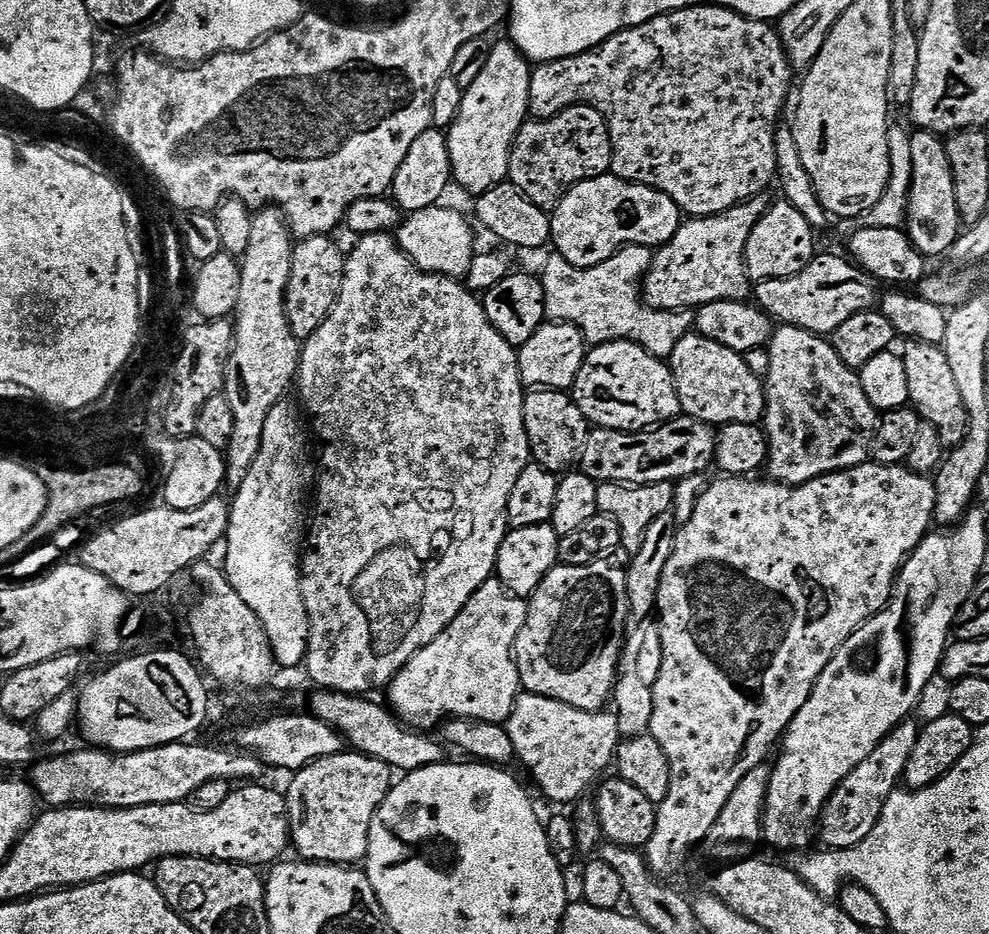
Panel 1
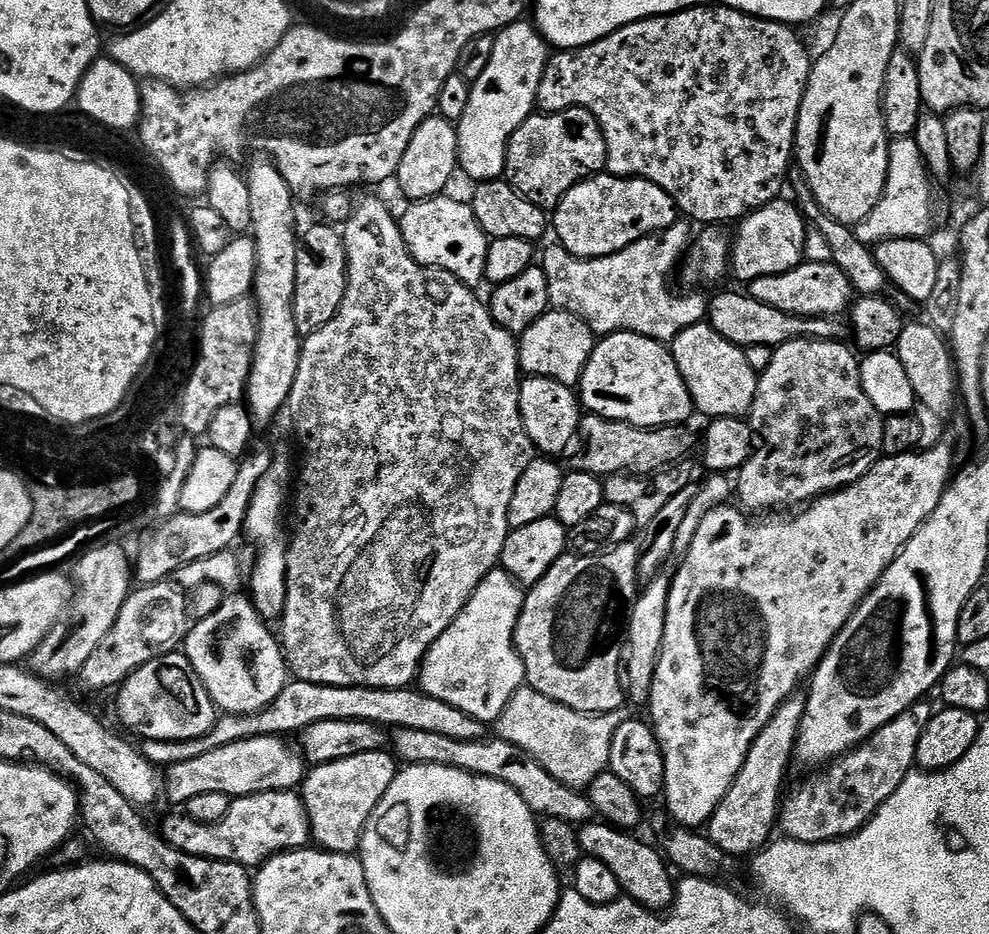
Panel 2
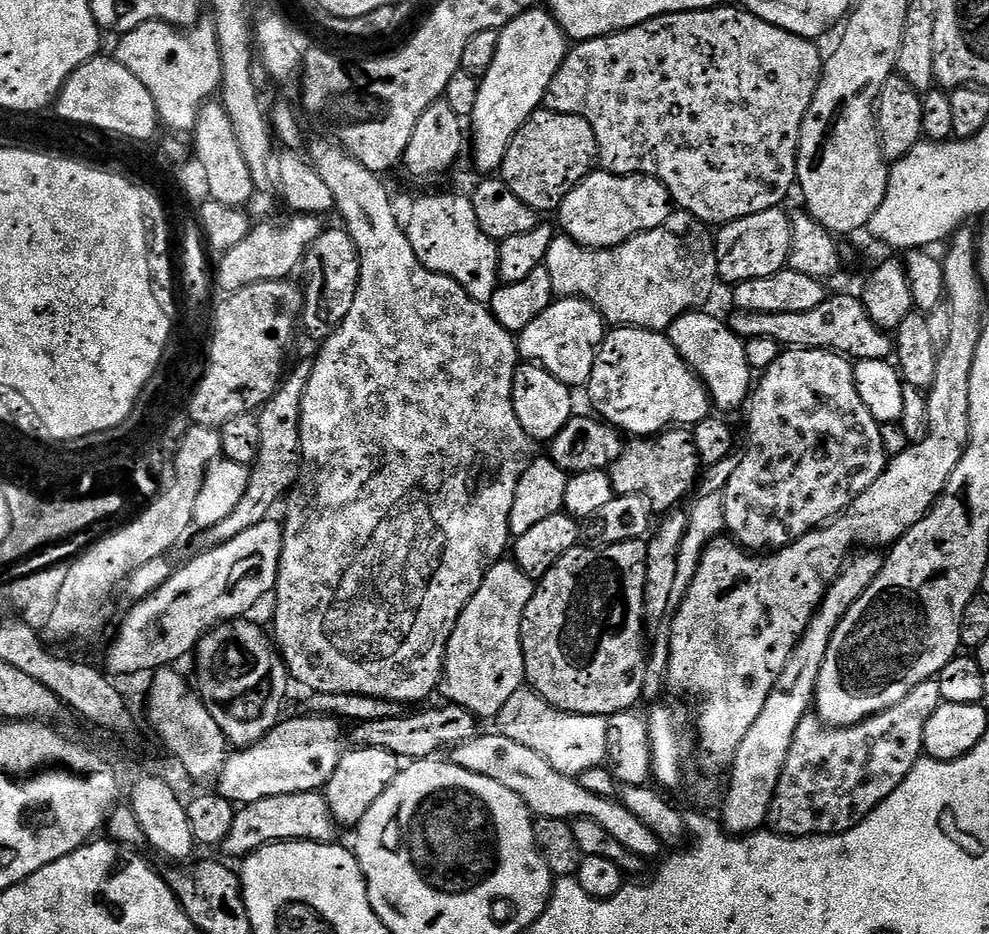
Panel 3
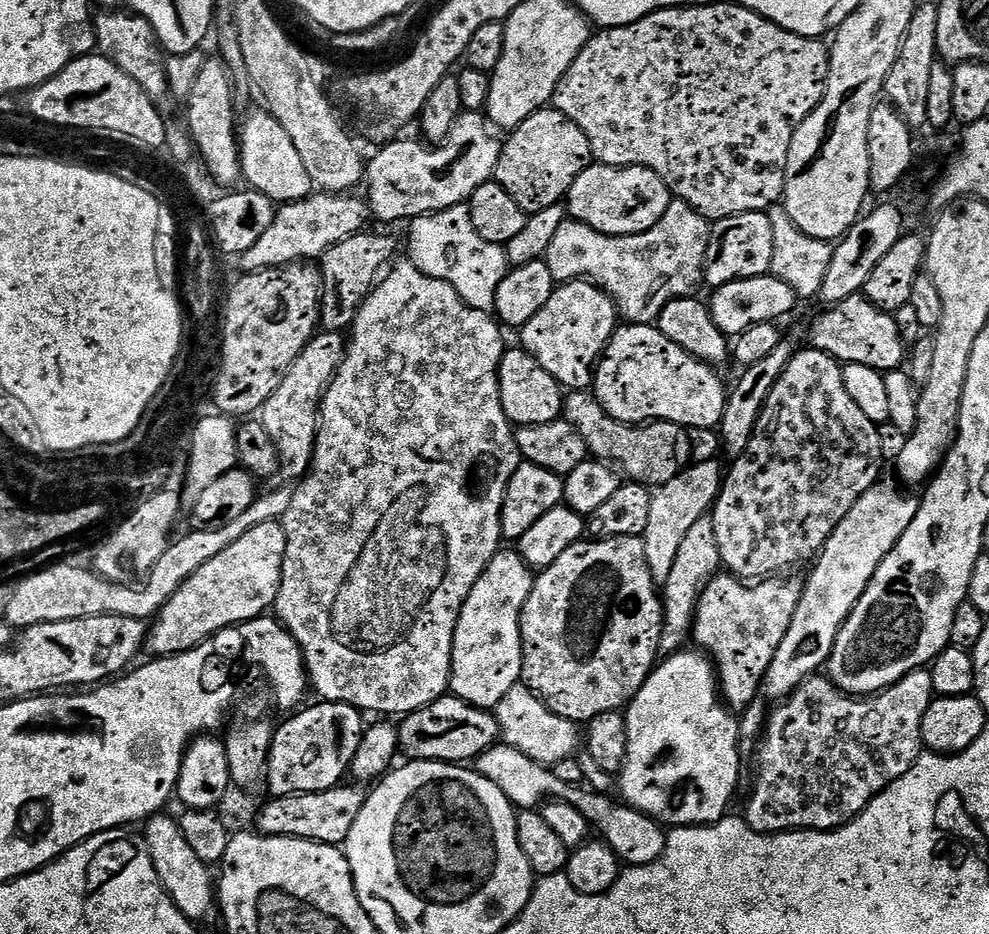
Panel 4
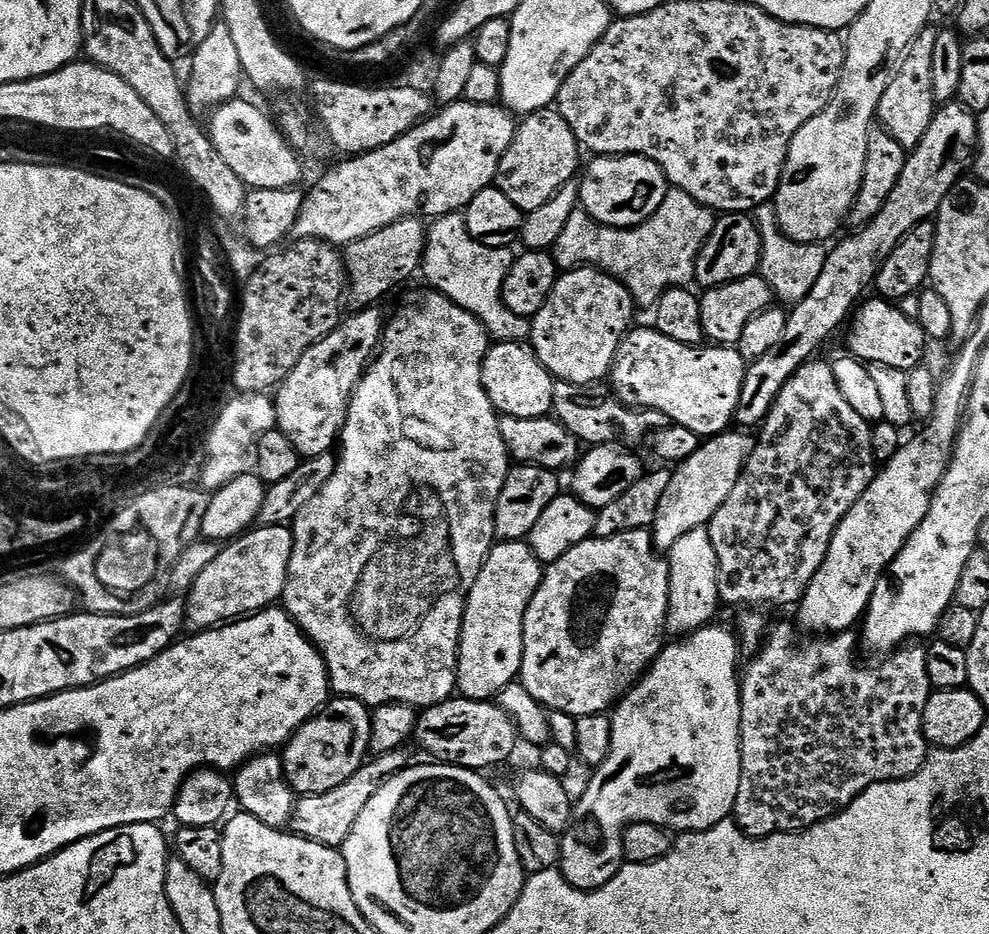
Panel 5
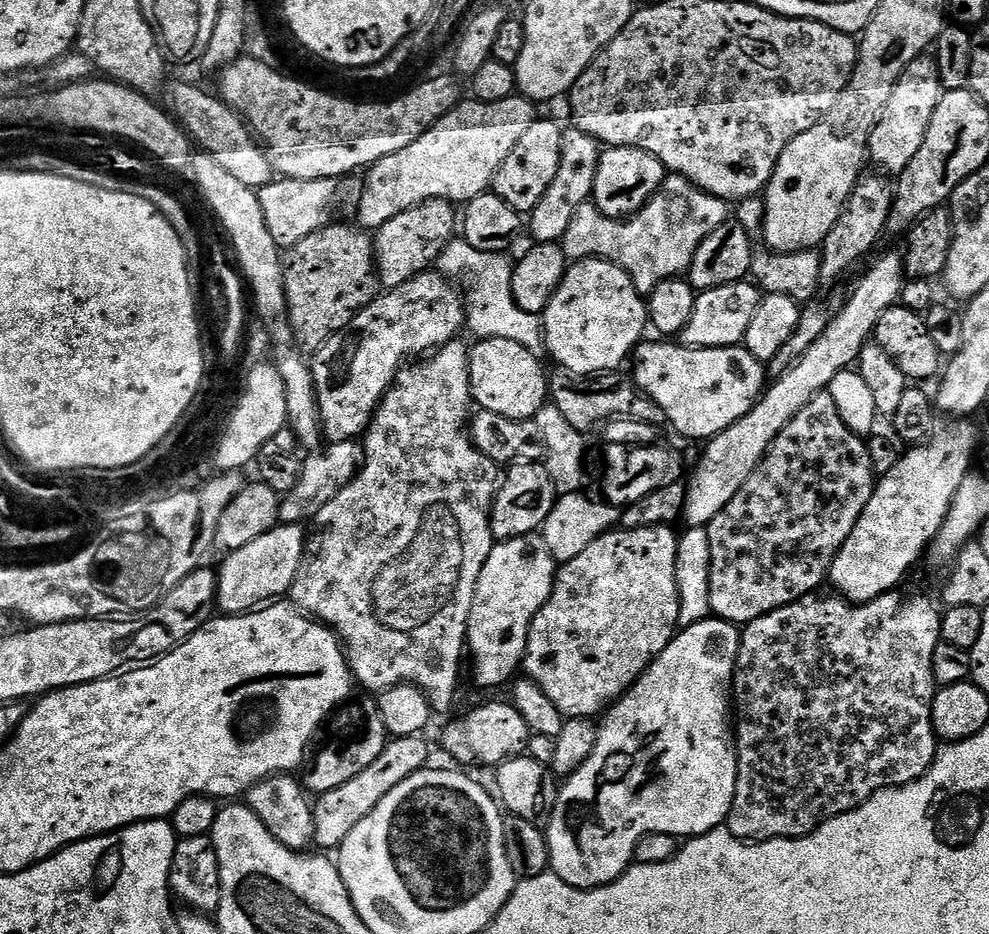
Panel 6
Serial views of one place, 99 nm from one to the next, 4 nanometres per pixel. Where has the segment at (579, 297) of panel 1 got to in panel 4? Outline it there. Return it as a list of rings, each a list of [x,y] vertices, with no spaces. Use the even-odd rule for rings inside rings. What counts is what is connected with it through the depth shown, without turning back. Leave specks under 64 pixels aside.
[[[673,199],[657,224],[633,236],[607,236],[582,222],[565,218],[554,233],[550,250],[546,250],[543,260],[546,266],[550,266],[550,274],[558,282],[586,279],[591,284],[597,284],[616,303],[617,313],[627,323],[655,325],[656,319],[670,302],[692,296],[695,288],[704,284],[704,255],[711,233],[712,224],[706,217],[695,212],[685,200]]]

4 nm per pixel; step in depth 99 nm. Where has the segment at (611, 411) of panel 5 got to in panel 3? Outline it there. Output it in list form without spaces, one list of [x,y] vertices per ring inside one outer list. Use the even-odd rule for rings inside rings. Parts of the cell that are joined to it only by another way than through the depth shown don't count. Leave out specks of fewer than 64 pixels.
[[[673,426],[655,438],[632,438],[623,445],[620,456],[607,469],[617,496],[643,496],[657,509],[673,509],[688,490],[697,483],[702,465],[691,431]]]

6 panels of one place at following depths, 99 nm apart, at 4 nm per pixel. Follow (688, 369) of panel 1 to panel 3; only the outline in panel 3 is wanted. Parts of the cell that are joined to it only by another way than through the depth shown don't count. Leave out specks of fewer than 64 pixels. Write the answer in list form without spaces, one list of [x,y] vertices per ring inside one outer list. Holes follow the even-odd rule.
[[[697,310],[687,312],[679,316],[671,326],[666,330],[666,335],[674,350],[692,368],[694,375],[704,383],[704,388],[708,392],[708,399],[712,401],[717,409],[719,408],[736,408],[747,401],[754,387],[754,370],[750,362],[746,362],[746,346],[738,334],[729,328],[723,319],[719,320],[716,316],[711,316],[708,310]]]

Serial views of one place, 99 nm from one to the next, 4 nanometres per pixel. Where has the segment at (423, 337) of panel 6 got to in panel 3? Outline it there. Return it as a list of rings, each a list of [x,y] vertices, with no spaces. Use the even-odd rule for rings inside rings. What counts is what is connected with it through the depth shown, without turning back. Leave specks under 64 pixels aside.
[[[311,363],[300,364],[283,377],[275,394],[258,412],[258,430],[260,431],[260,449],[248,473],[248,485],[242,502],[218,526],[207,529],[203,533],[205,545],[215,546],[230,542],[230,538],[238,538],[242,530],[250,530],[250,526],[258,526],[273,515],[272,507],[283,501],[292,491],[300,474],[300,415],[302,414],[302,396],[306,394],[306,382],[310,382]]]

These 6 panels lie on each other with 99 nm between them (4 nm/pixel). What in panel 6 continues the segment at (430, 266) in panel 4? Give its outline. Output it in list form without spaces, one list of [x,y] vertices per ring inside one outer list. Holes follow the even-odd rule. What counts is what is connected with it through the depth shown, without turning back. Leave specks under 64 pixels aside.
[[[462,238],[452,239],[446,250],[442,250],[438,261],[440,275],[448,277],[466,293],[466,328],[473,332],[476,340],[506,338],[510,342],[518,342],[518,346],[526,346],[530,354],[543,357],[546,352],[544,321],[514,302],[513,267],[513,257],[508,257],[508,254],[474,250],[474,246]]]

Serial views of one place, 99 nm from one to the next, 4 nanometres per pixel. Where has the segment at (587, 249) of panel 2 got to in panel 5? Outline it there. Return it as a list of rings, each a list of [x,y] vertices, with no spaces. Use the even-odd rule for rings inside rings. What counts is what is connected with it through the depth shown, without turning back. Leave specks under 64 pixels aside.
[[[596,156],[587,161],[578,183],[579,207],[606,228],[637,228],[646,223],[670,190],[663,170],[645,156]]]

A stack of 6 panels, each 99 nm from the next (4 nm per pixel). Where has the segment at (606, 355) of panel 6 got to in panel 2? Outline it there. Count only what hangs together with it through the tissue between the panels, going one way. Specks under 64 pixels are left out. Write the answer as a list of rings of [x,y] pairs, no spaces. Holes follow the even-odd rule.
[[[549,310],[534,322],[525,332],[519,333],[520,370],[528,376],[554,378],[554,382],[562,382],[569,386],[579,385],[582,374],[586,370],[586,362],[596,349],[597,336],[572,312]]]

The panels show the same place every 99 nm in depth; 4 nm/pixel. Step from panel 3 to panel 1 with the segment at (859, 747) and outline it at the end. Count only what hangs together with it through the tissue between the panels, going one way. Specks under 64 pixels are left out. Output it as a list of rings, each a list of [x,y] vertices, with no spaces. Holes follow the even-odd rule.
[[[909,718],[903,724],[893,728],[892,733],[883,740],[863,762],[858,762],[846,778],[830,794],[830,798],[820,811],[818,821],[818,840],[828,850],[838,848],[853,848],[858,846],[869,836],[870,830],[878,826],[878,818],[886,806],[892,792],[897,791],[898,785],[904,778],[904,767],[910,760],[910,754],[914,750],[914,742],[918,742],[921,725],[915,724],[915,719]]]

